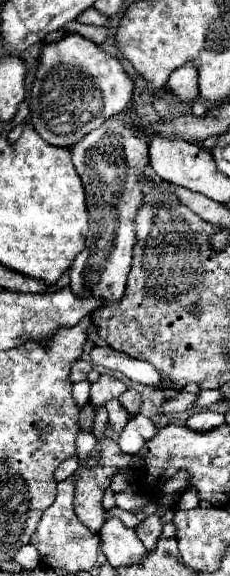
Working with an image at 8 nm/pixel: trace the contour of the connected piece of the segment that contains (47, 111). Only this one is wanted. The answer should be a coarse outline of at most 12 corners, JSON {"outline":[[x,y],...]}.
{"outline":[[78,33],[44,45],[30,123],[72,147],[132,101],[120,61]]}

